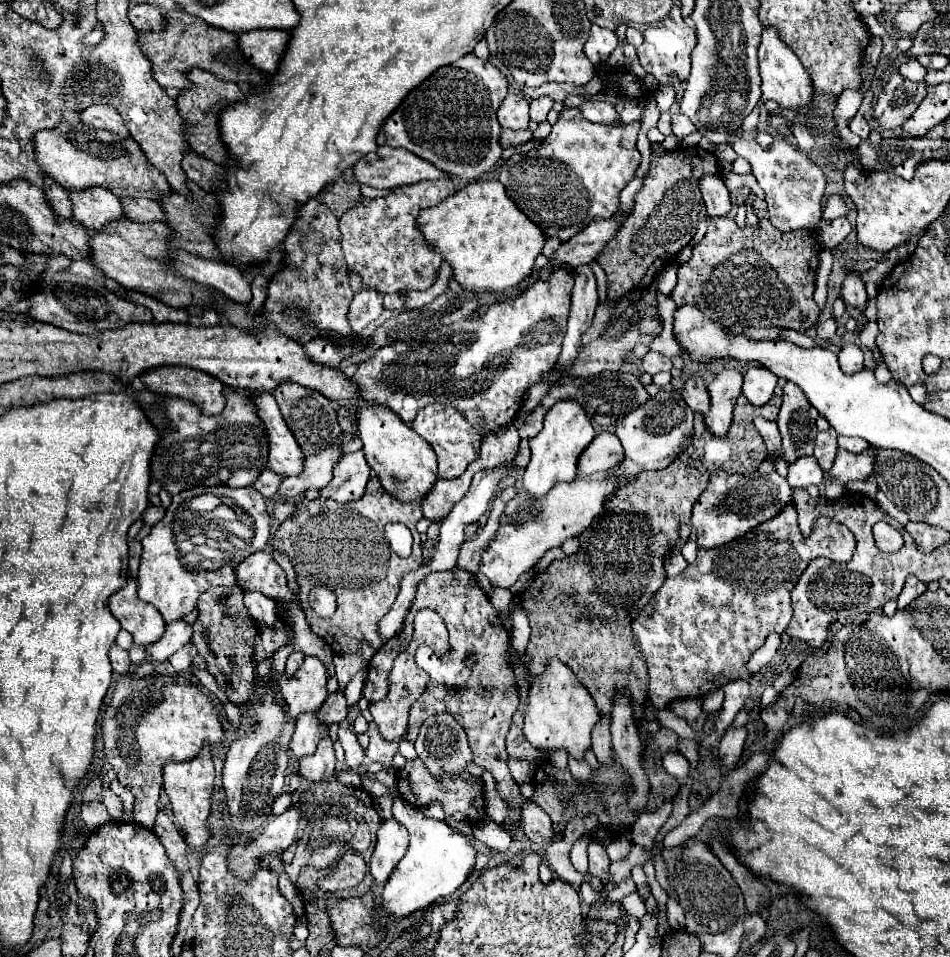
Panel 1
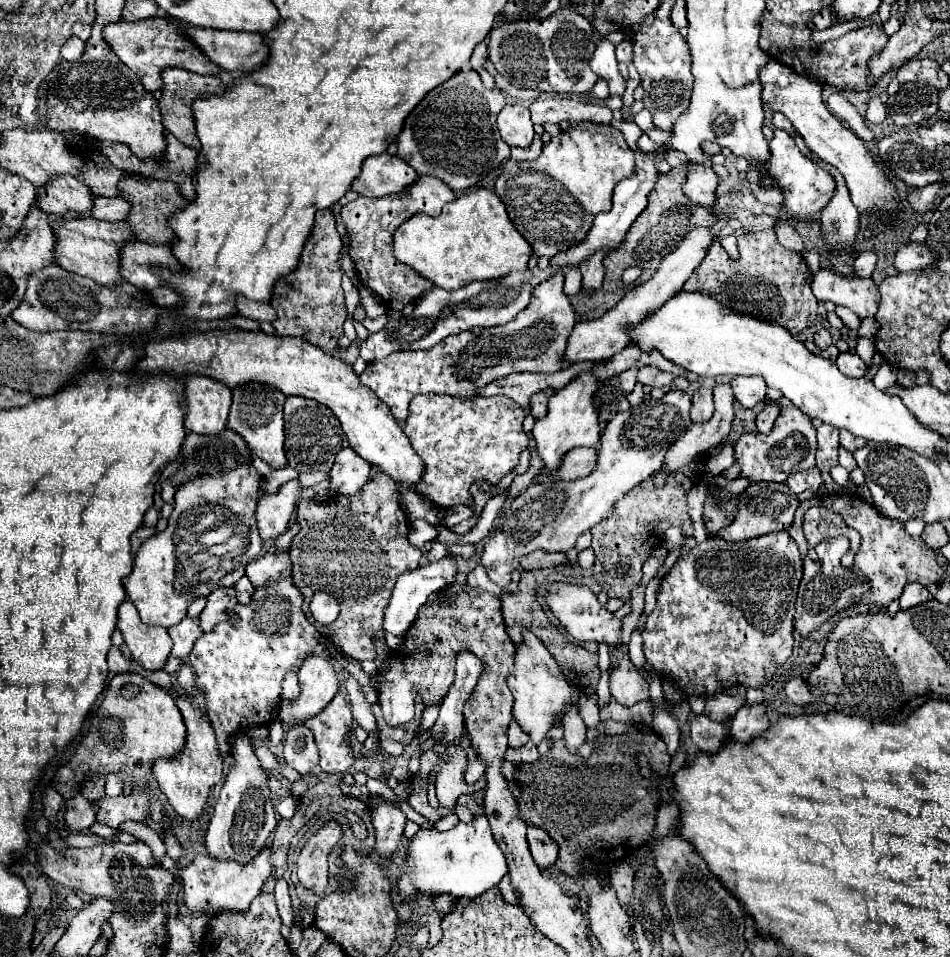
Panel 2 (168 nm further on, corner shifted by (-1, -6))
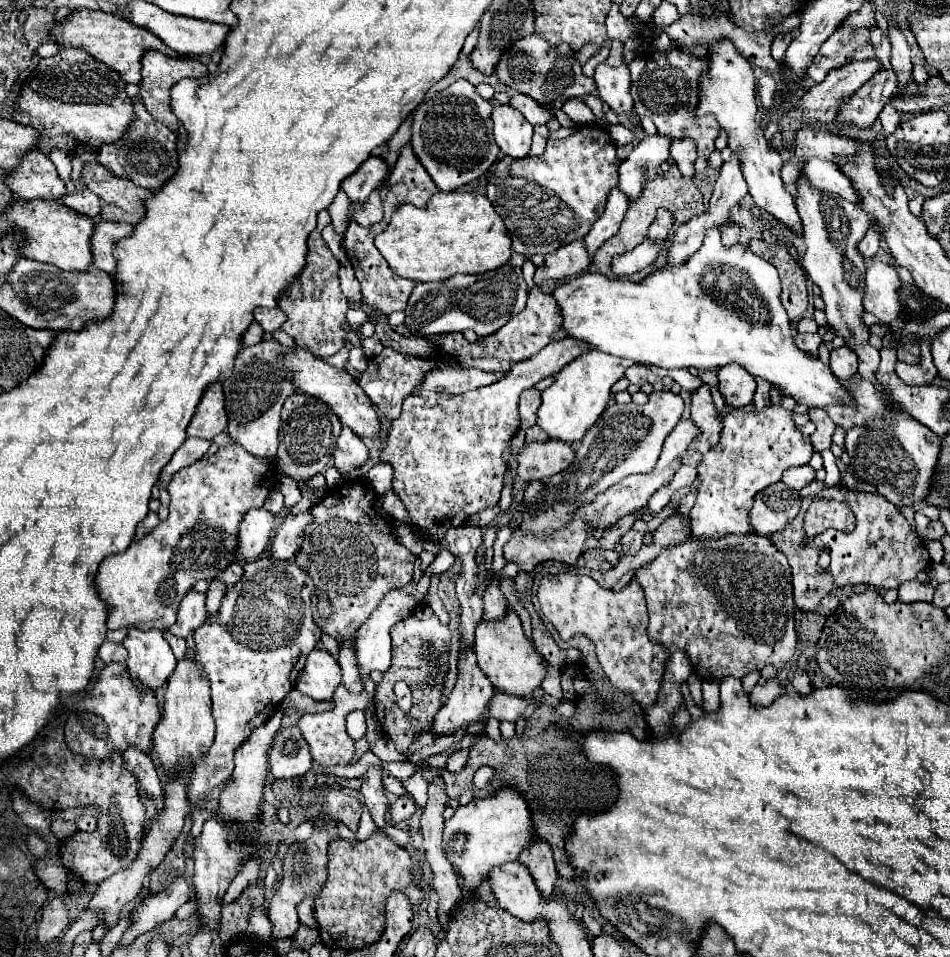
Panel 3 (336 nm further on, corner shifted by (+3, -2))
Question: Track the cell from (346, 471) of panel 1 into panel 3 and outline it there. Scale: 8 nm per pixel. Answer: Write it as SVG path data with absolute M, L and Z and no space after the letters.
M342 428L342 434L338 436L336 452L334 452L334 466L342 476L352 474L354 470L362 468L368 460L368 448L360 438L352 434L352 430Z

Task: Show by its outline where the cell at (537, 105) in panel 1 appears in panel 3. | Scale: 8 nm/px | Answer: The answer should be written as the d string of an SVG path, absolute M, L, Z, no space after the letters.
M514 94L512 96L512 106L514 108L518 108L524 116L526 116L526 120L530 122L530 124L546 124L550 118L554 118L554 114L552 114L552 110L548 110L546 106L542 106L540 102L536 102L534 98L530 98L530 96L526 96L526 94Z

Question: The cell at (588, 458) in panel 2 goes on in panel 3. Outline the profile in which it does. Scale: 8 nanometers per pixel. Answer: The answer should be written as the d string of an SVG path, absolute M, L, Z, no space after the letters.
M548 440L544 444L530 444L518 454L518 478L524 482L550 478L566 470L576 460L572 444L562 440Z

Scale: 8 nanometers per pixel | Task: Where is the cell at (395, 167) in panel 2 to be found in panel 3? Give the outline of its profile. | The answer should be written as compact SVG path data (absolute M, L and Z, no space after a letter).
M370 156L352 176L348 176L342 182L340 188L348 194L350 200L364 202L372 194L372 190L376 190L380 184L386 182L388 174L390 174L390 168L386 160Z

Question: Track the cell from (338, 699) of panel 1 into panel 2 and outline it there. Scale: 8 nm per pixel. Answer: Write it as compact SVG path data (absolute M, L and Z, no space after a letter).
M336 694L332 702L316 716L308 718L304 726L314 734L320 750L320 768L328 774L348 772L356 760L352 746L346 744L346 736L352 732L352 710L344 694Z

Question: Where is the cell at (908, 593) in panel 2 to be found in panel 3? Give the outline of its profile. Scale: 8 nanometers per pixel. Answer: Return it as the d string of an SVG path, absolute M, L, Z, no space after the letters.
M910 580L910 582L904 582L900 588L898 588L898 600L900 602L932 602L932 594L934 594L934 588L930 584L922 584L918 580Z

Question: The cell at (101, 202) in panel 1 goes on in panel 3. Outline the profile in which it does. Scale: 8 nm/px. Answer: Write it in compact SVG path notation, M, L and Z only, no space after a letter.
M40 150L26 154L8 178L12 192L22 200L60 200L66 194L66 184L58 176L56 166Z

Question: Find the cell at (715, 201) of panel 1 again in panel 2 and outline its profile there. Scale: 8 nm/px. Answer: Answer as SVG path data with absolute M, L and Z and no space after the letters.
M688 164L688 176L682 186L682 192L686 198L694 200L702 206L714 204L714 192L718 186L718 176L710 166L704 164Z

